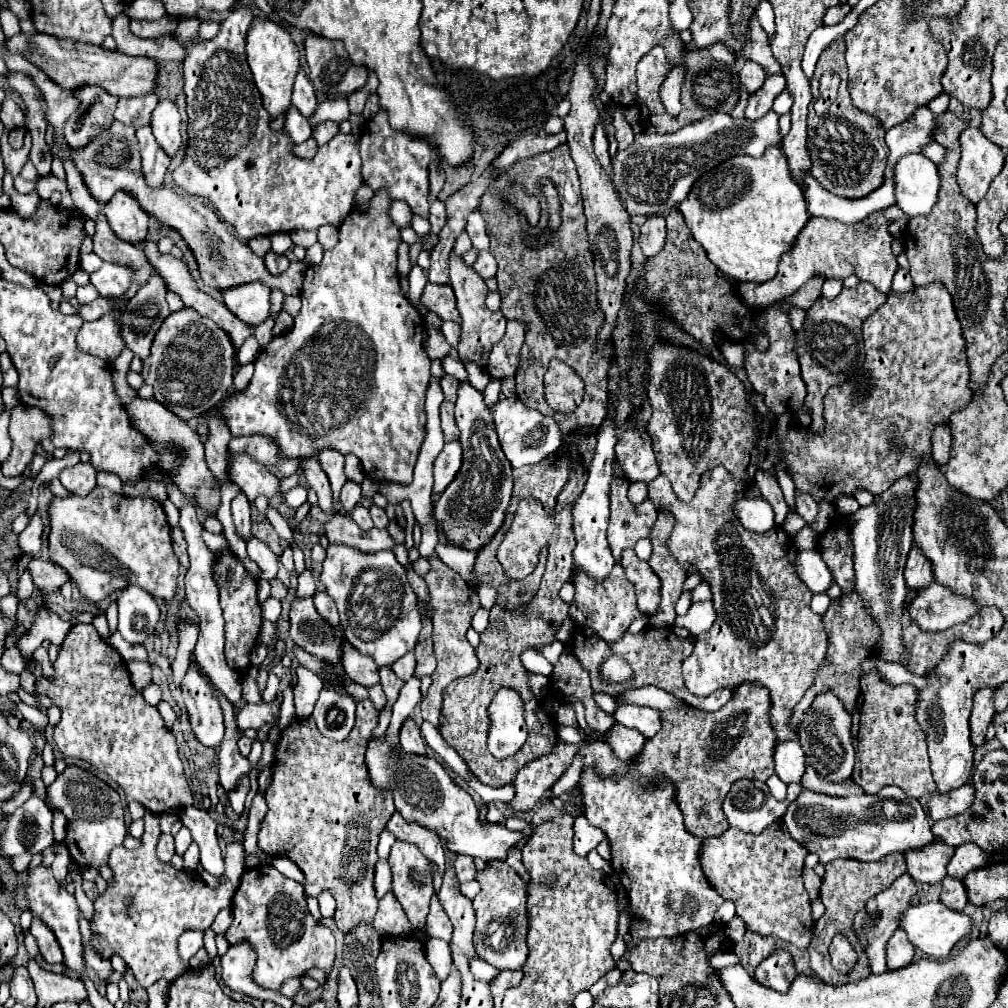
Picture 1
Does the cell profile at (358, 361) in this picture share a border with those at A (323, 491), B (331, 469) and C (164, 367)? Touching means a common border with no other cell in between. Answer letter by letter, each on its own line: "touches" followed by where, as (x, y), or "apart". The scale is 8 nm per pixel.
A: touches (308, 456)
B: touches (332, 449)
C: touches (221, 401)

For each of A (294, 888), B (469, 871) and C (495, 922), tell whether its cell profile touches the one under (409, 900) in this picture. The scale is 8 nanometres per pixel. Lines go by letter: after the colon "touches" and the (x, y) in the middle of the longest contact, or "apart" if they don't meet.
A: apart
B: apart
C: apart

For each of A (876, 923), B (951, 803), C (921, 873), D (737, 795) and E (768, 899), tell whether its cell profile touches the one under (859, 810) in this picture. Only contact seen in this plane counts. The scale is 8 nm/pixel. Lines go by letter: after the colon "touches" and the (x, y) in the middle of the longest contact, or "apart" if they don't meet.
A: apart
B: touches (927, 814)
C: touches (921, 848)
D: touches (791, 804)
E: touches (792, 837)

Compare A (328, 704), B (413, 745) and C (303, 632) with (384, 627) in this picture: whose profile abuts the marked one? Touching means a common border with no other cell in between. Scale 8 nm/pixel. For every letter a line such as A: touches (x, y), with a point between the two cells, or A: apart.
A: apart
B: apart
C: touches (342, 631)

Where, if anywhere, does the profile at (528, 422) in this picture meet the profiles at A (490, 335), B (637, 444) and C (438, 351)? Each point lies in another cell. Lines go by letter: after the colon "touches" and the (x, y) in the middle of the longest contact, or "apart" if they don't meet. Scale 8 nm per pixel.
A: apart
B: apart
C: apart

